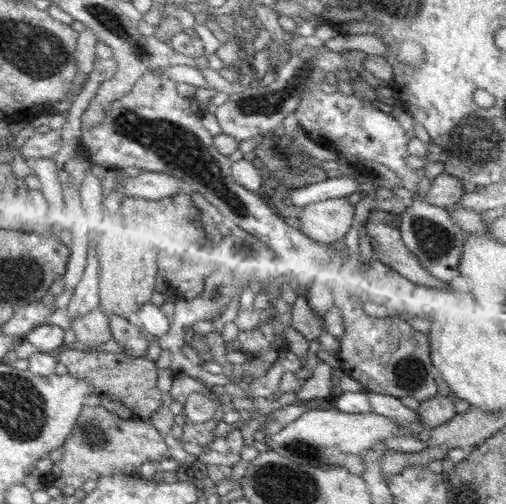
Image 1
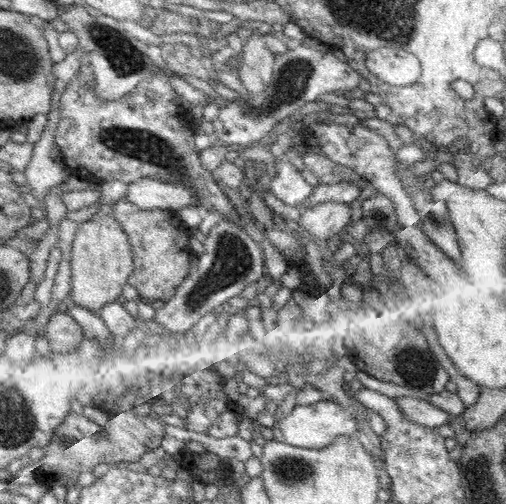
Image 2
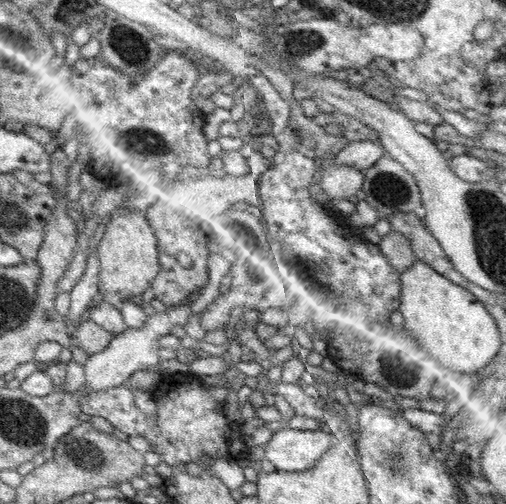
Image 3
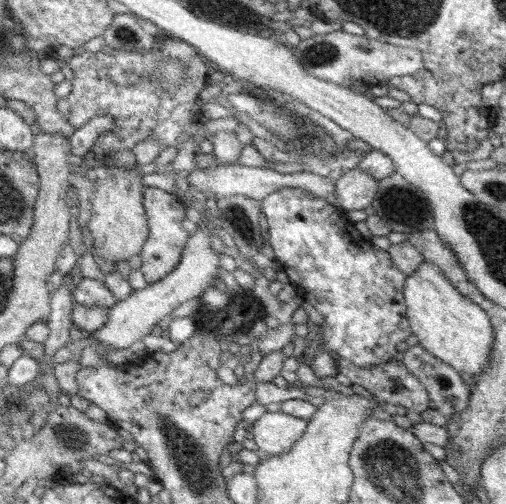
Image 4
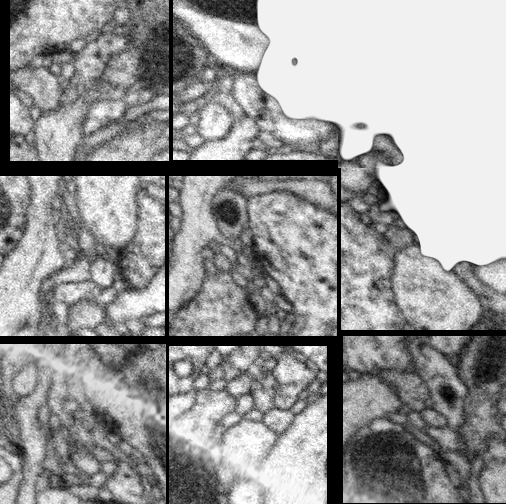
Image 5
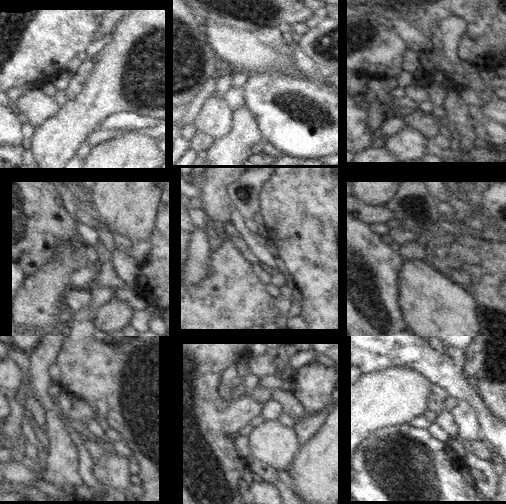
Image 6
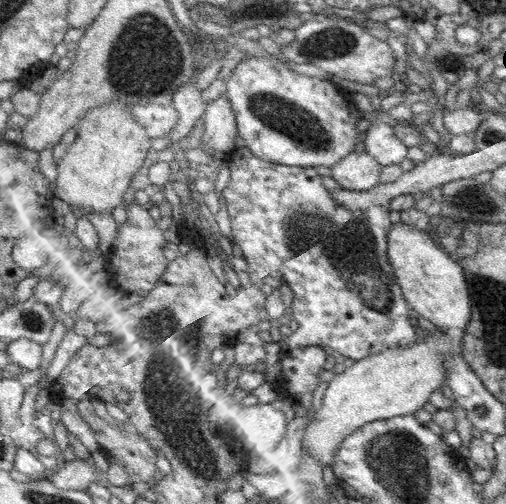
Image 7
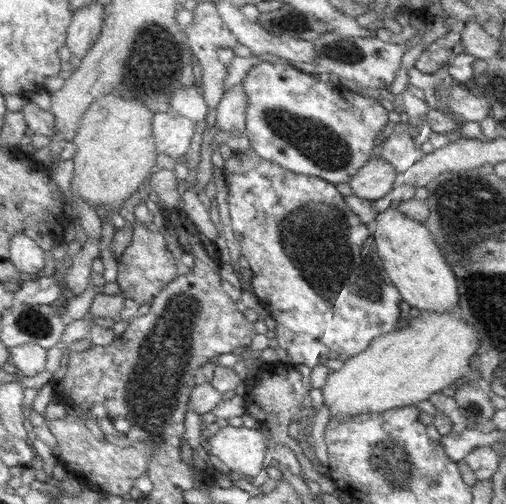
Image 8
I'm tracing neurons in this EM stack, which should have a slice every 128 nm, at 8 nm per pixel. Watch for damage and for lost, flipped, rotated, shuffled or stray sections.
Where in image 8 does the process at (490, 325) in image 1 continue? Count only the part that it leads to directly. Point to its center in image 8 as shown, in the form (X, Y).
(410, 257)

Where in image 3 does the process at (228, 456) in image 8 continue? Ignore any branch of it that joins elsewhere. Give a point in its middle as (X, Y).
(291, 451)

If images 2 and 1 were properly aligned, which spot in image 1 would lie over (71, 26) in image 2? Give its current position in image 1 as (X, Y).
(82, 15)

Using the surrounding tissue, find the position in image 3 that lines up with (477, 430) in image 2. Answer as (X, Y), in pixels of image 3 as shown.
(462, 431)

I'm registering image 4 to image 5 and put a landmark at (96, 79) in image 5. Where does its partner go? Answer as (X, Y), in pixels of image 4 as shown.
(94, 89)

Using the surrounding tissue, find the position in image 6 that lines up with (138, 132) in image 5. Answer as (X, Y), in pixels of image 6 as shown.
(132, 151)

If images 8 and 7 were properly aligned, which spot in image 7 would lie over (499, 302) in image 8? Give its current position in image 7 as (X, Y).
(502, 304)

